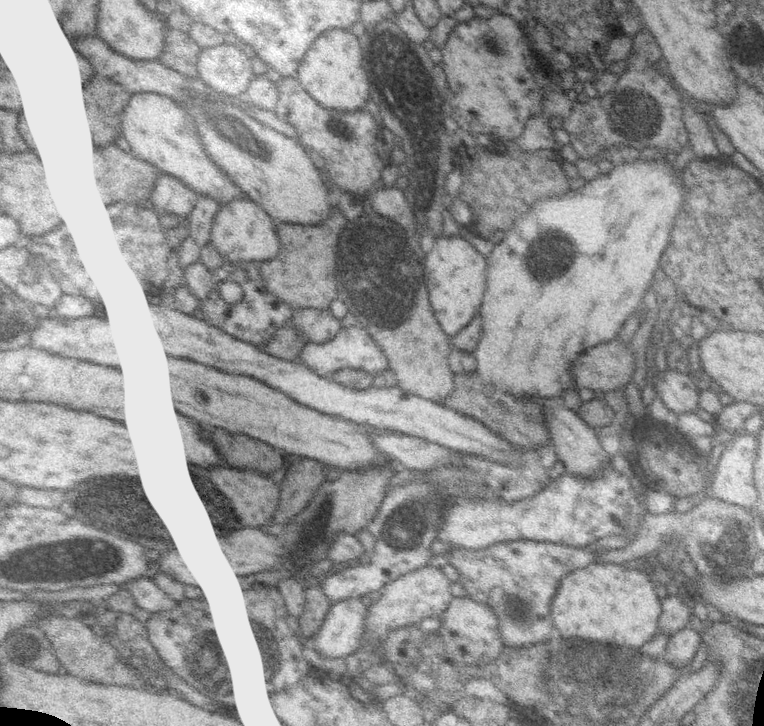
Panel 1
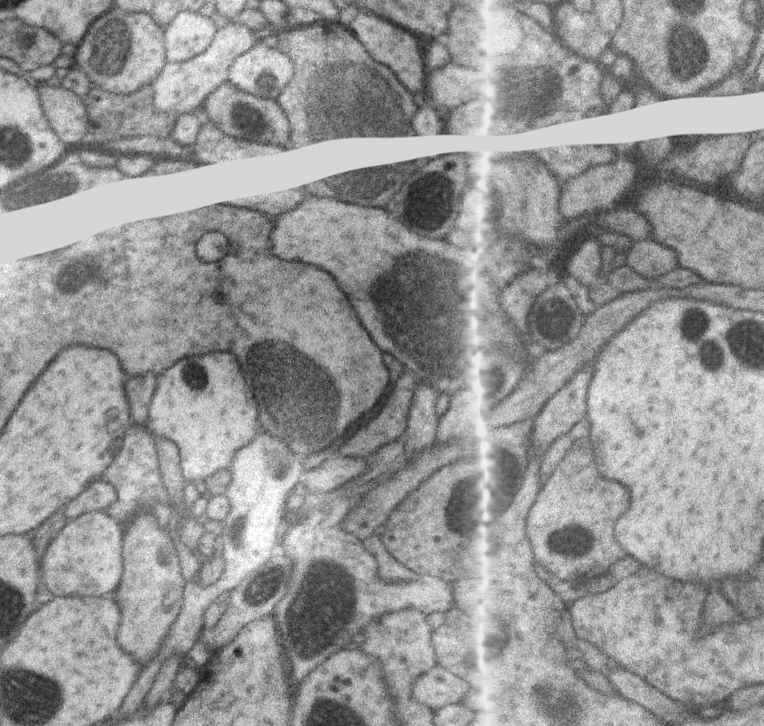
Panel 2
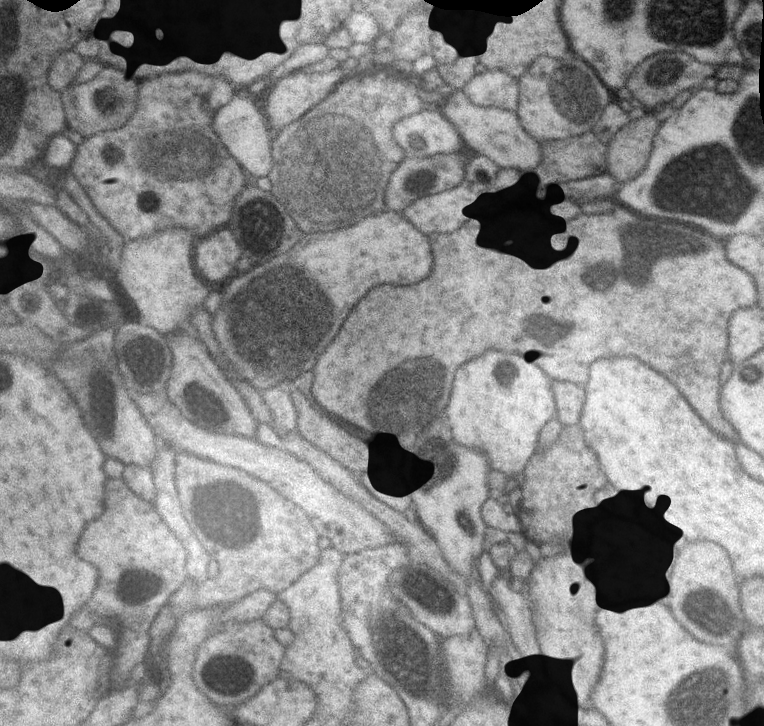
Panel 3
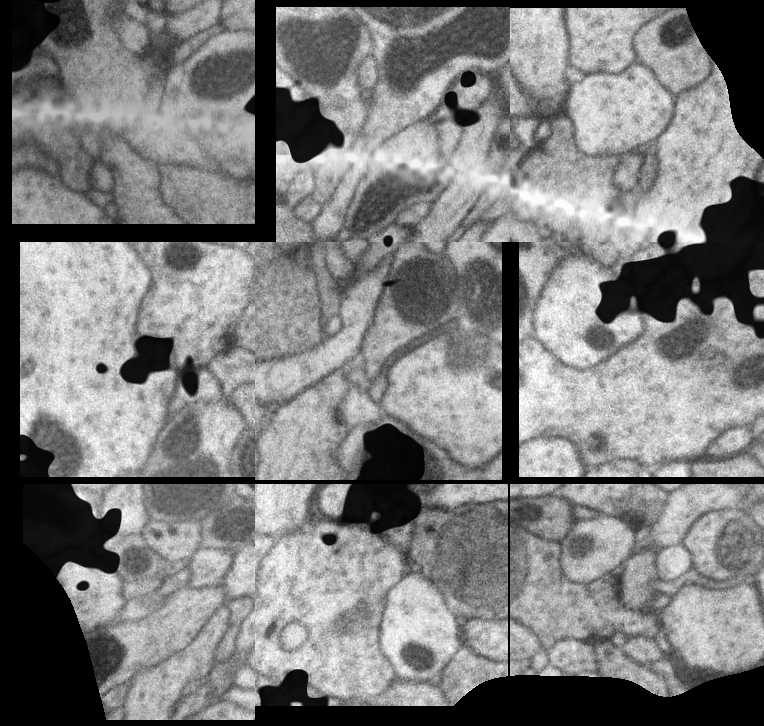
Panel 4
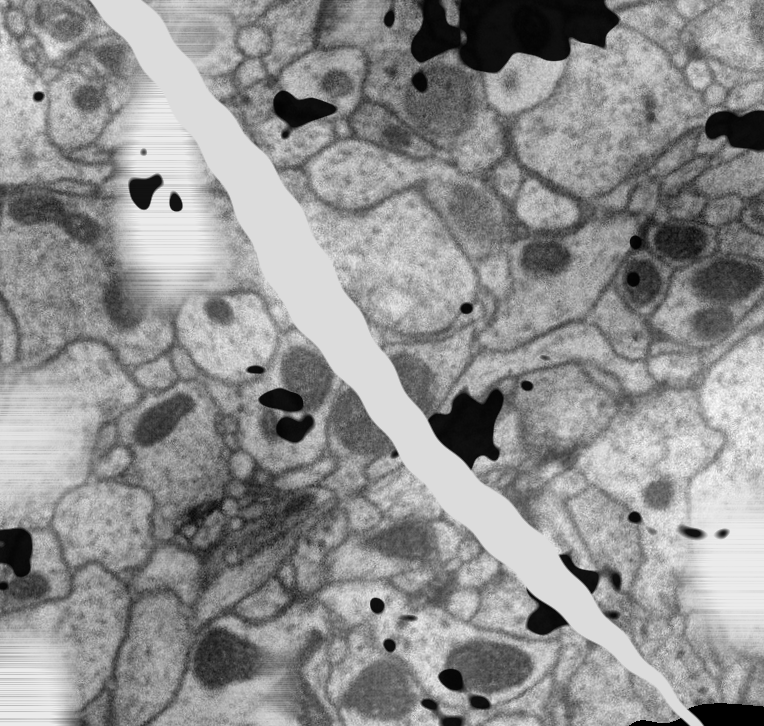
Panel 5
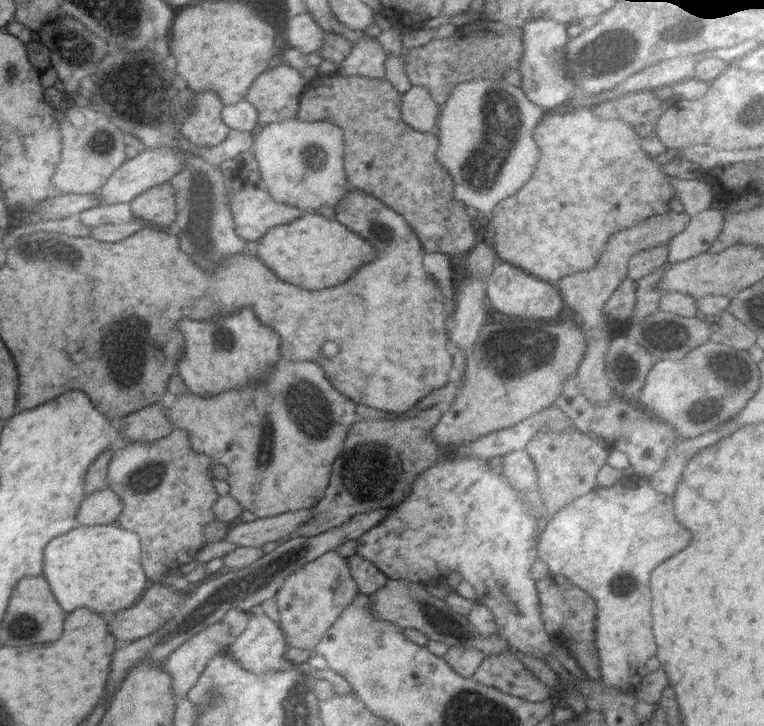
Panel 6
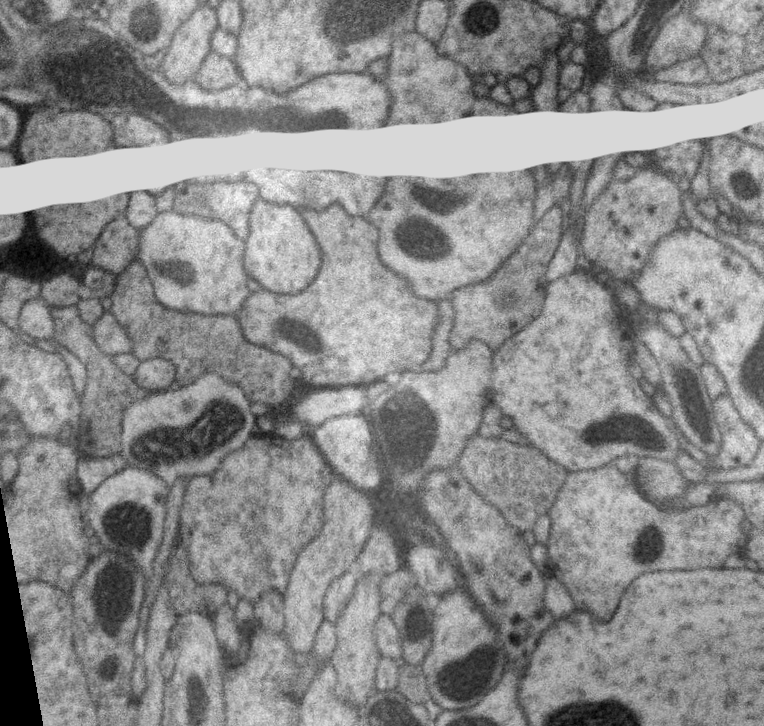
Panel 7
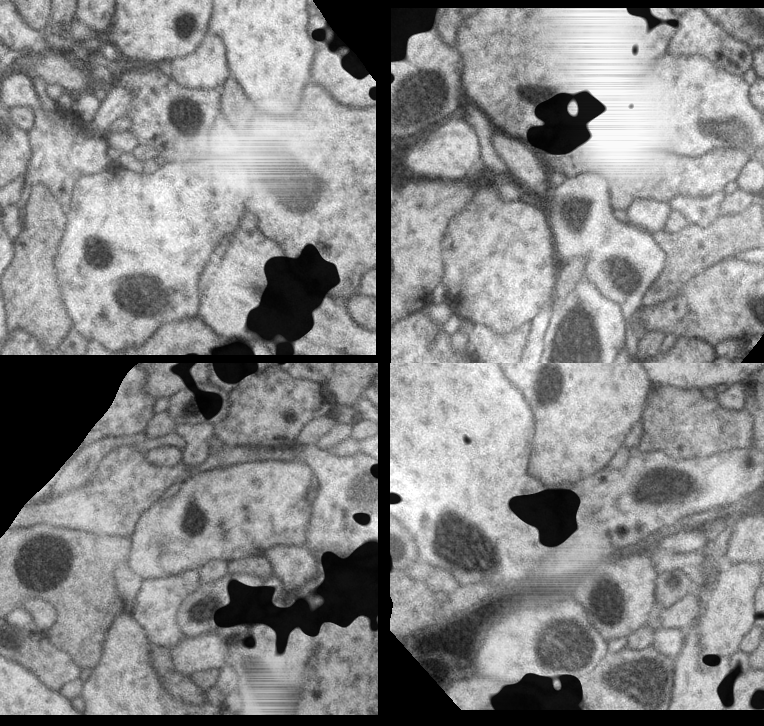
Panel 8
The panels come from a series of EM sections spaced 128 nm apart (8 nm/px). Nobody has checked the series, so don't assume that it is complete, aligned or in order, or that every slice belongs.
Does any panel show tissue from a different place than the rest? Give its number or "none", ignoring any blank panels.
1

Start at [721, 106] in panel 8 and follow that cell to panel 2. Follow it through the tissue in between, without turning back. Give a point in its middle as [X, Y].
[263, 72]

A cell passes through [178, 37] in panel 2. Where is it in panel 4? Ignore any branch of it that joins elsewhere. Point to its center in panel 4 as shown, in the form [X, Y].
[672, 561]

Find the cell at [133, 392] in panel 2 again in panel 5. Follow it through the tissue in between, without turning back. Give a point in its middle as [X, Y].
[153, 377]

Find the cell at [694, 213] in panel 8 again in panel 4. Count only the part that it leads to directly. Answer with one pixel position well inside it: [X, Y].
[572, 656]

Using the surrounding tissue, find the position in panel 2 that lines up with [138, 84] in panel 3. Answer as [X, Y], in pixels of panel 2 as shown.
[546, 19]

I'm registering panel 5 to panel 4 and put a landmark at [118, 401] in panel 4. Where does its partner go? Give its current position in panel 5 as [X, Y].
[756, 381]

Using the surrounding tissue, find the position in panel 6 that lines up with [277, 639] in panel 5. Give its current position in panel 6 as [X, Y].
[278, 680]

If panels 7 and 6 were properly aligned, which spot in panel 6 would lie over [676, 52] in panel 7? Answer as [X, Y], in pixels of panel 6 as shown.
[187, 669]

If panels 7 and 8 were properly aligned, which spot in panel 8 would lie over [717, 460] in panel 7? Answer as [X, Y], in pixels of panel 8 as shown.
[162, 627]

